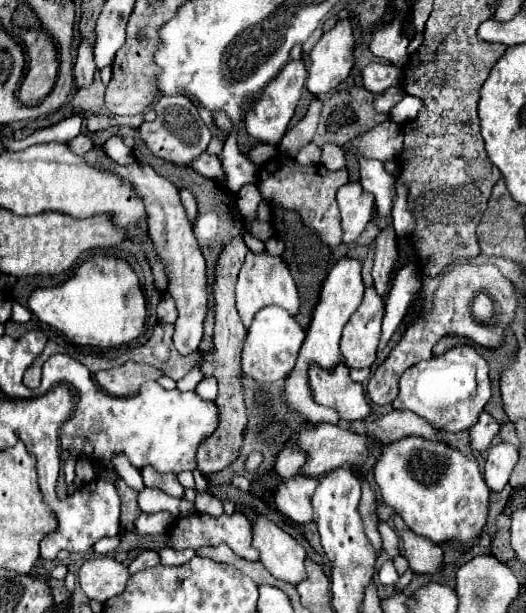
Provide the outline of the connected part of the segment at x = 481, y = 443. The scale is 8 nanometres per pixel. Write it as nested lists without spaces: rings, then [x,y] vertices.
[[[481,412],[477,424],[469,430],[471,446],[473,446],[475,450],[479,450],[479,452],[487,450],[489,444],[493,442],[493,438],[495,438],[497,432],[499,432],[499,424],[497,424],[497,420],[493,420],[487,412]]]

